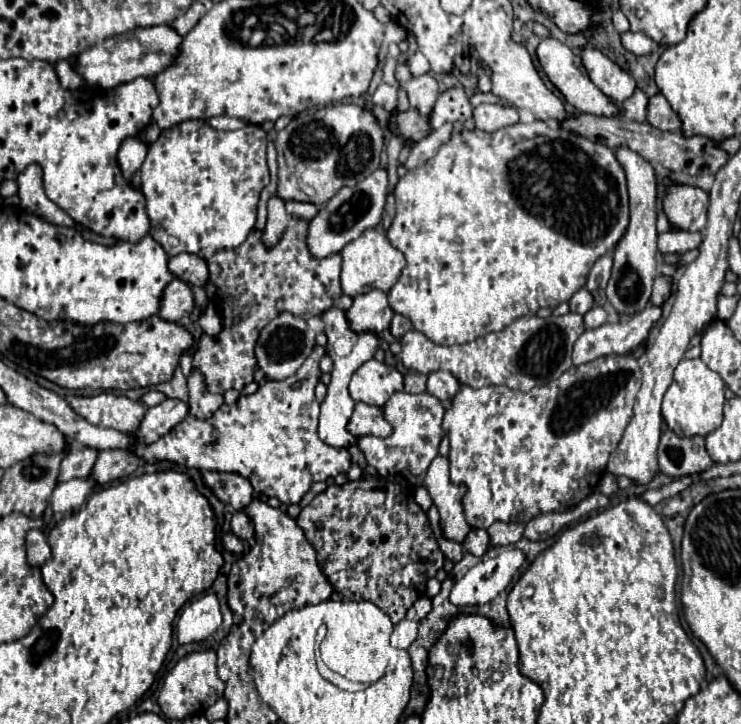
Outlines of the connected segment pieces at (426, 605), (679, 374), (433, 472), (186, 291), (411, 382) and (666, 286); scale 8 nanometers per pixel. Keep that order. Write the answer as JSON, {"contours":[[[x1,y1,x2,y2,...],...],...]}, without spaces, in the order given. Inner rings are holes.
{"contours":[[[418,597,418,599,414,601,414,611,416,611,416,615,418,615,420,619,424,619,424,617,430,613,430,609,432,609,432,601,430,601,428,597]],[[682,359,674,371,674,381,678,385,670,385,664,401,662,401,662,417,668,429,678,437,694,437,708,435,722,423,722,407,724,407,724,381,718,373,708,369,700,359]],[[436,457,424,477,424,487,428,489,434,505,438,507,442,519,442,535,456,543,462,543,470,531,470,525,464,519,462,497,466,493,464,485,454,485,448,477,448,459]],[[172,279,172,283,164,291,160,317,166,321,180,321,194,311,194,295,188,283,180,279]],[[406,373,404,375,404,391,406,393,424,393,426,391,426,375]],[[658,275,654,279,654,289,652,289,652,305,658,305,662,307,662,303,670,297,670,291,672,291,672,277,666,277,666,275]]]}

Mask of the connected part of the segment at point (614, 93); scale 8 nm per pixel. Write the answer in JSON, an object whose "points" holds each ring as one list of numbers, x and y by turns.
{"points":[[582,47,580,49,582,65,588,71,590,81,614,103,622,105,636,89,636,83,630,73,622,71,616,63,612,63,604,53,600,53,594,47]]}

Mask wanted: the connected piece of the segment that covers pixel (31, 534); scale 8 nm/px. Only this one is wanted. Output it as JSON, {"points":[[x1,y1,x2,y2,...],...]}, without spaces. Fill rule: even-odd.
{"points":[[38,529,28,531,26,549,28,549,28,563,32,567,42,567,50,559,50,545,46,541,46,535]]}

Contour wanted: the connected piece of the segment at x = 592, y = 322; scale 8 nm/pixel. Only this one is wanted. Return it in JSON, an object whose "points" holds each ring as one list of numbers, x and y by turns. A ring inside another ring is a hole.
{"points":[[592,307,586,315,584,315,584,327,586,329,594,329,594,327,600,327,606,323,606,311,602,307]]}

